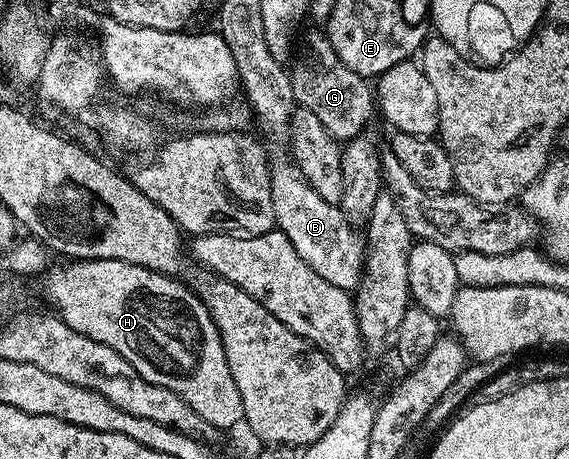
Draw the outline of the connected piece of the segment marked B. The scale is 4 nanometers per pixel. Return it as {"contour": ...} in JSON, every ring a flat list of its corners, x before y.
{"contour":[[292,153,269,154,269,175,271,176,271,202,275,207,276,229,291,240,295,252,335,288,356,291,363,279,367,242,356,225,347,220,344,210,335,202,323,200,315,188,303,176]]}

